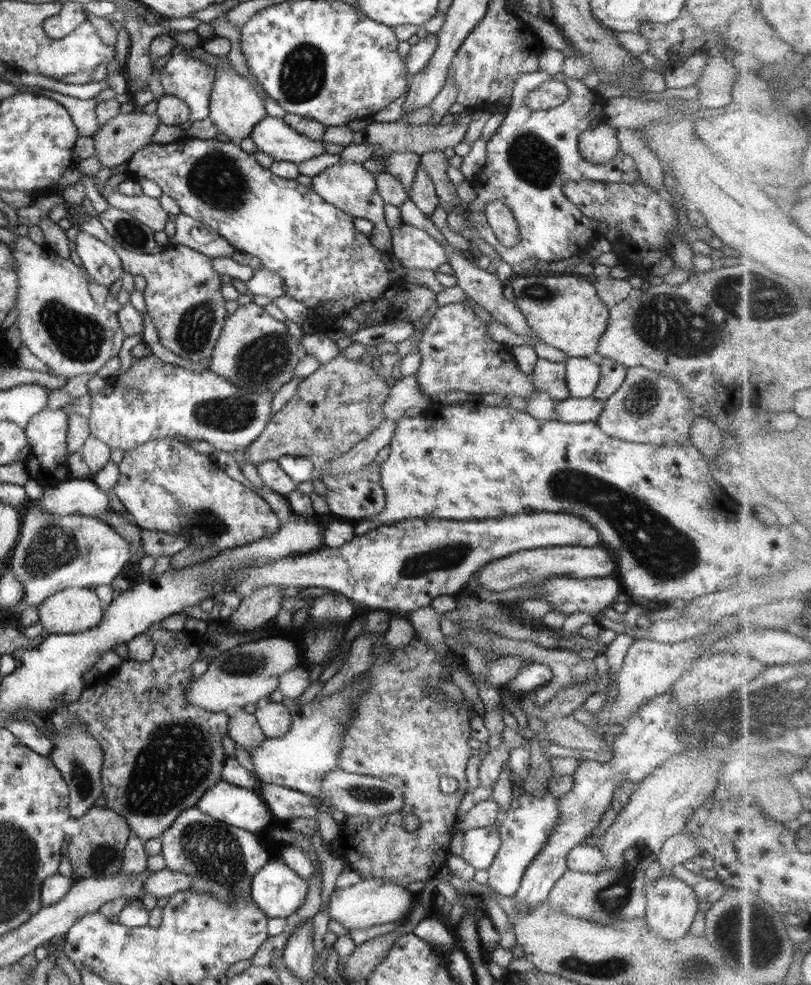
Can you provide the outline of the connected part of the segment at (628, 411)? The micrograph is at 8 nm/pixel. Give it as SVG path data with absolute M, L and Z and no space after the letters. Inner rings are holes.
M632 367L627 368L624 384L613 396L604 401L604 409L598 416L597 424L602 433L611 438L631 443L666 446L690 442L690 429L692 429L695 418L701 414L692 400L686 396L686 392L682 392L676 379L671 379L669 376L650 370L650 368Z

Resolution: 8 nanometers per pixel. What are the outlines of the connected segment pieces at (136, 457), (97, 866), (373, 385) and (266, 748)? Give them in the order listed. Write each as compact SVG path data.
M162 439L140 444L140 447L124 452L119 468L120 478L112 488L112 494L118 496L130 519L140 529L182 537L188 535L192 541L190 545L198 548L217 546L222 550L258 542L279 532L281 521L278 515L258 492L230 478L217 468L209 456L196 452L188 443L179 442L178 439Z
M94 805L78 822L80 833L71 838L66 852L77 879L112 876L121 872L125 846L132 834L126 819L111 808Z
M338 354L300 381L294 397L269 420L258 439L251 442L246 462L258 466L282 456L302 456L314 461L337 459L387 420L382 405L388 394L386 380L372 366L362 359L352 360Z
M347 683L342 691L324 697L320 701L310 701L295 705L292 698L283 697L281 703L291 712L290 730L278 738L267 738L261 745L248 752L254 763L254 776L266 784L283 786L287 789L315 796L329 807L337 824L342 825L347 815L334 808L322 794L322 781L331 770L339 768L338 755L343 747L343 730L345 724L353 720L353 706L361 696L358 683Z

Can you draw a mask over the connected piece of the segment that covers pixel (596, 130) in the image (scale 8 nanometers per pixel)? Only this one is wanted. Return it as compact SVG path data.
M604 120L582 132L579 151L584 160L594 164L610 162L619 151L617 129Z

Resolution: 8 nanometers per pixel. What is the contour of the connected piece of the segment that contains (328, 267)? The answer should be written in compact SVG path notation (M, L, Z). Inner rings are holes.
M183 137L168 144L149 143L137 150L126 163L129 176L153 180L164 194L178 203L182 214L208 224L236 250L257 256L261 260L260 267L279 274L287 286L289 297L303 302L312 313L318 312L316 317L311 314L311 320L318 323L319 334L334 328L334 323L340 318L353 318L365 328L374 326L369 318L371 312L397 317L392 301L402 286L402 278L398 279L386 269L382 263L384 252L374 248L369 236L357 230L353 216L324 201L312 188L303 186L297 180L276 176L269 168L262 166L253 154L241 149L238 143L194 137ZM323 304L328 308L328 315L319 314L326 312L319 310Z

